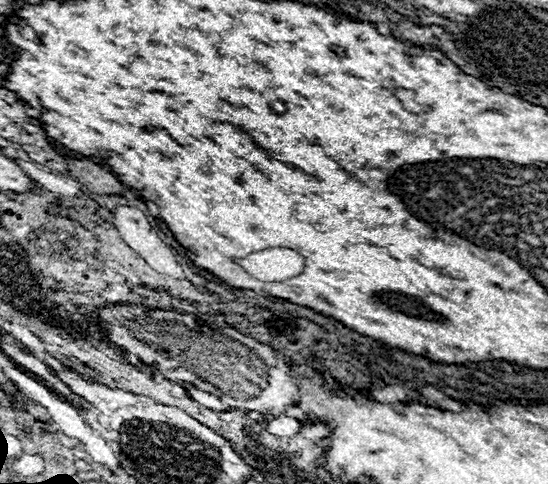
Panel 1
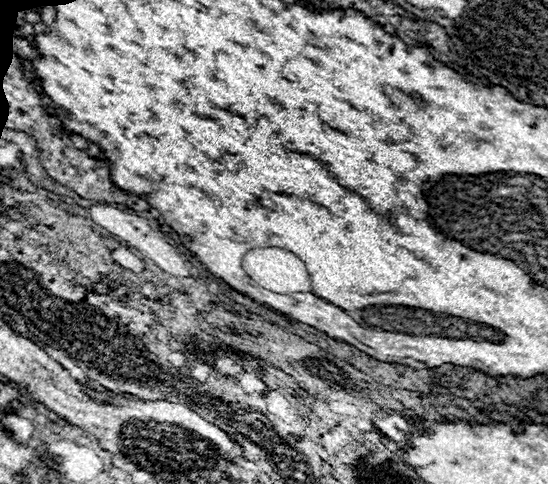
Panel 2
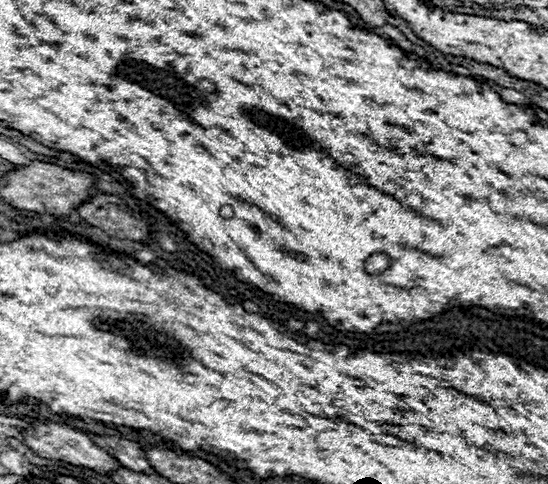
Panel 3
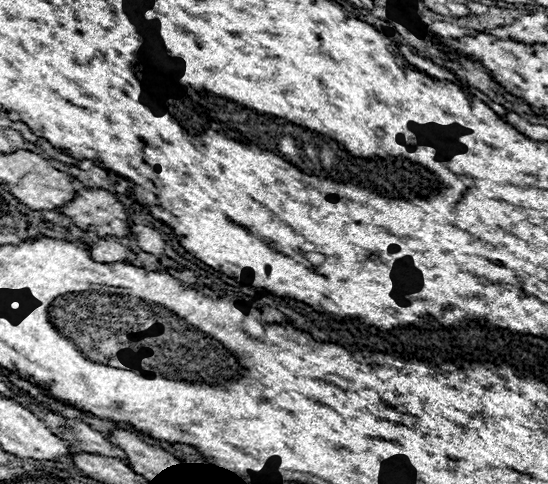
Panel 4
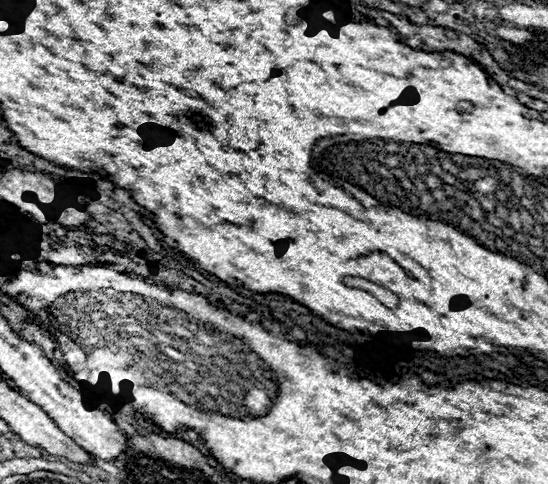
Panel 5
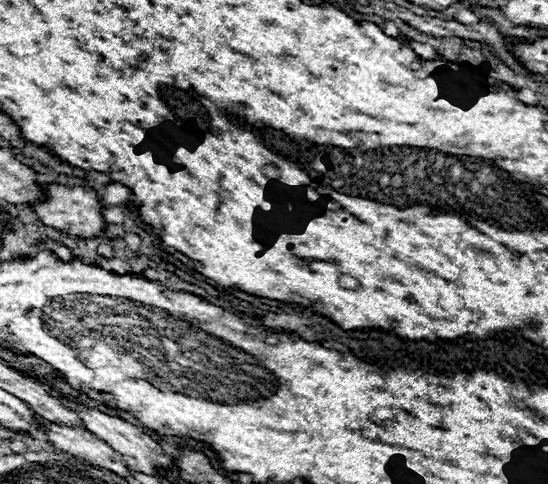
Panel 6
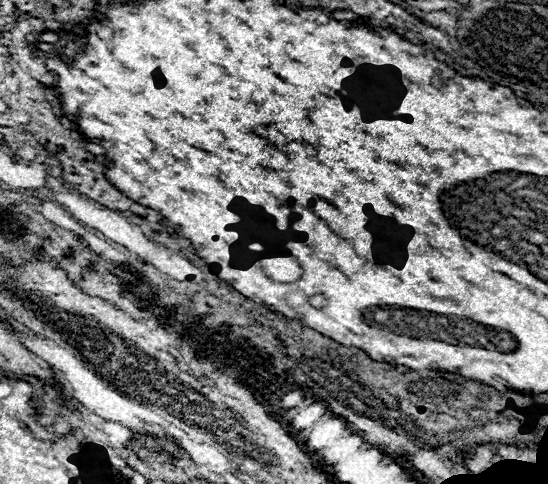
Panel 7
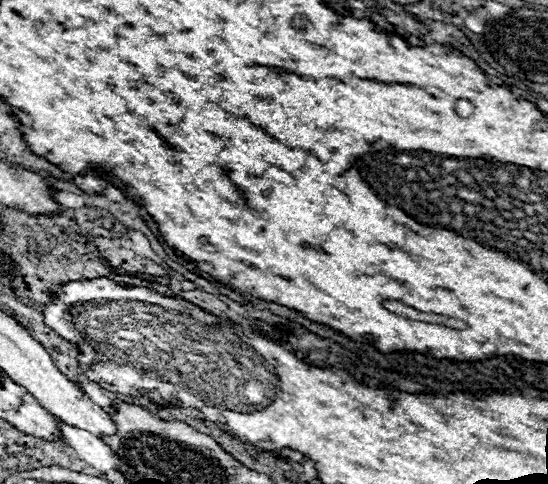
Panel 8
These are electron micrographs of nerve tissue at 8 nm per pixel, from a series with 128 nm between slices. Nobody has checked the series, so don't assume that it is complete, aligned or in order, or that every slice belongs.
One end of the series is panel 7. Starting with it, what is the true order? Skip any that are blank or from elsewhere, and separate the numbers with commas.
7, 2, 1, 8, 5, 6, 4, 3

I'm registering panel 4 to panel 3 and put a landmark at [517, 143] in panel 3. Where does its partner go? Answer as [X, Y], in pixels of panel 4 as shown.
[504, 162]

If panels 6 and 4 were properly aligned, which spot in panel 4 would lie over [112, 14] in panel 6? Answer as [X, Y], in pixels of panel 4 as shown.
[109, 12]

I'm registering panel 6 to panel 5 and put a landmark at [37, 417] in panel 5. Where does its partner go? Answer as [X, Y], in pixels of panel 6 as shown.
[45, 412]

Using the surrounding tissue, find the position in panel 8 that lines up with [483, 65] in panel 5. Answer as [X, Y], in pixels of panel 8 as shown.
[481, 62]

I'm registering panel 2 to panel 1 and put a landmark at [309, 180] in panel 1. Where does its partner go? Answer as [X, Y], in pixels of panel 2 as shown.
[307, 174]

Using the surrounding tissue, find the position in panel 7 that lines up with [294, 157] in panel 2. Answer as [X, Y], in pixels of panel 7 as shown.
[301, 157]

